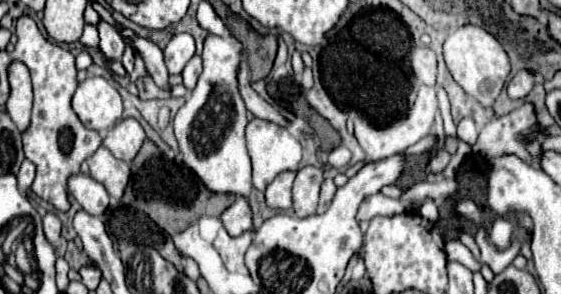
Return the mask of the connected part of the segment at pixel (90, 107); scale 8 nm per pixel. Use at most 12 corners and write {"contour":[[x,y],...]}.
{"contour":[[87,77],[73,109],[87,129],[109,129],[123,113],[105,77]]}

